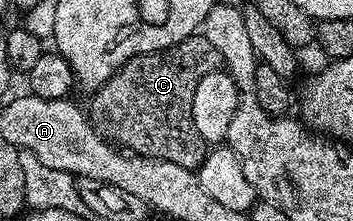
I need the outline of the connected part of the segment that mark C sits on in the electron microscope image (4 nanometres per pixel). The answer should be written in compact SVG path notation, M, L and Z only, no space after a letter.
M196 34L177 42L177 46L169 46L160 52L150 52L144 56L134 56L129 62L121 65L106 82L94 89L89 107L92 124L118 147L130 150L140 156L155 156L158 160L177 162L177 166L198 169L207 155L208 145L197 134L197 126L191 117L193 110L193 93L197 91L197 82L205 78L205 74L220 71L223 59L217 54L217 46L209 42L201 34Z

